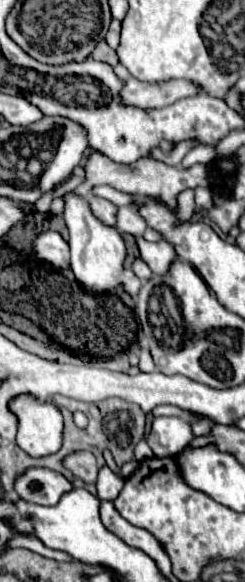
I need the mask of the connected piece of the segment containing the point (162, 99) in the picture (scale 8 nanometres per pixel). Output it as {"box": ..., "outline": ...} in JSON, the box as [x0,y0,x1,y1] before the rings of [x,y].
{"box":[120,78,200,110],"outline":[[[128,78],[122,86],[120,102],[124,106],[136,106],[142,110],[150,108],[162,108],[170,102],[176,102],[180,98],[196,96],[200,88],[188,80],[172,80],[164,84],[146,84],[136,78]]]}

